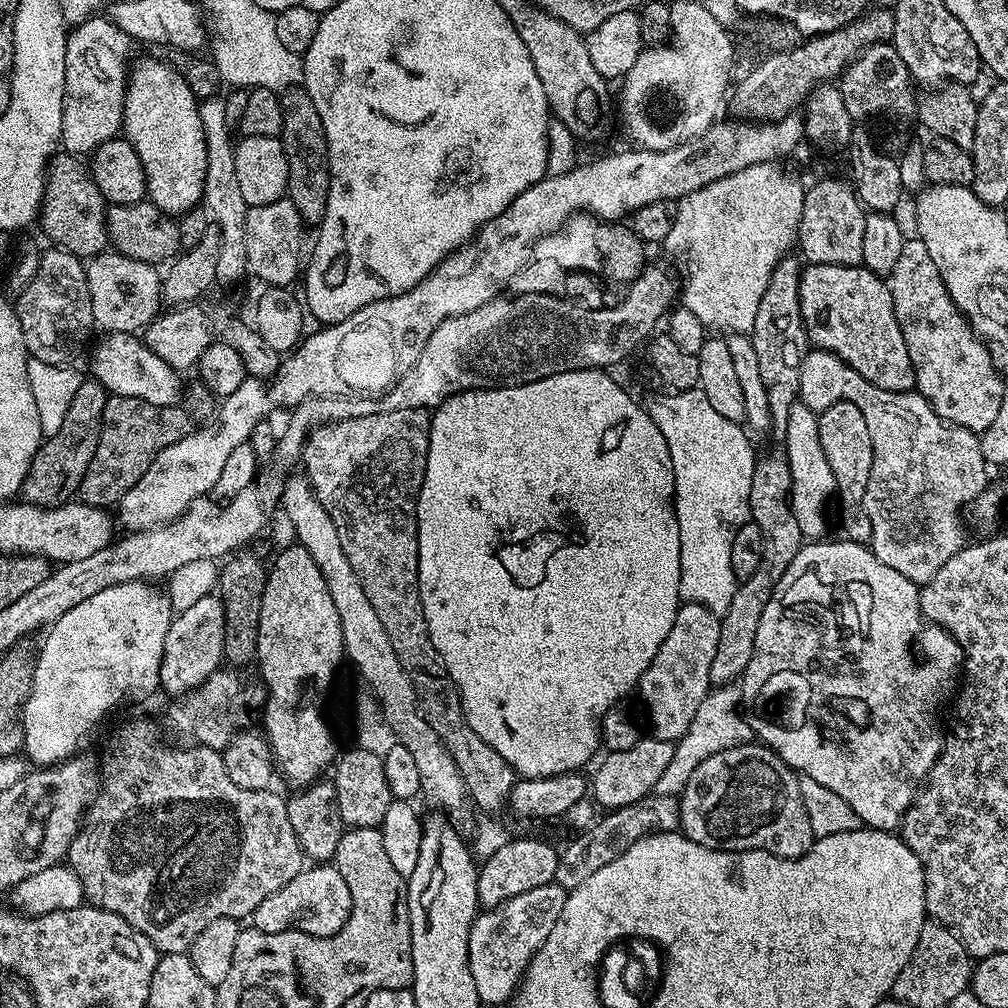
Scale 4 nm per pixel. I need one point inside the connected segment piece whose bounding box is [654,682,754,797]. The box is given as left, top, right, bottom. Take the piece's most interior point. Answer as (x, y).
(717, 726)

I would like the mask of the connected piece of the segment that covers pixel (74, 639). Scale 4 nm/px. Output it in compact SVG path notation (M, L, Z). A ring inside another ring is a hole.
M131 580L122 582L118 586L106 586L106 590L98 590L98 594L93 594L91 598L86 598L86 602L78 602L74 610L66 610L62 618L55 620L47 629L48 637L38 648L36 657L36 669L34 670L34 686L30 690L30 698L24 707L24 746L23 751L27 759L36 766L55 766L64 763L66 760L79 757L80 752L92 740L92 735L100 728L100 723L111 714L115 708L120 708L123 704L136 704L139 700L144 700L152 691L160 688L160 667L162 666L162 650L166 646L166 630L170 630L174 609L171 598L163 587L155 588L157 585L143 580Z

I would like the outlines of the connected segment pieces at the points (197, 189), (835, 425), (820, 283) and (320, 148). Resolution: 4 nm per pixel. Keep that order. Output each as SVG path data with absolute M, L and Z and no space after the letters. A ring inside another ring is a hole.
M144 60L131 69L124 90L123 139L134 146L134 154L142 161L148 187L147 199L169 214L183 214L197 207L204 198L206 182L206 134L202 134L202 118L196 95L186 86L183 75L160 60Z
M834 402L824 412L819 413L818 438L822 438L822 450L830 470L834 470L836 496L840 500L840 524L844 527L843 535L855 544L865 546L872 543L870 518L864 509L866 482L870 482L870 466L874 462L874 446L870 426L866 426L866 414L854 406L854 402Z
M808 264L800 273L800 309L808 339L819 351L832 352L842 358L866 382L891 392L911 392L916 386L914 366L910 362L910 350L906 350L906 338L898 326L894 314L892 291L881 277L863 266L826 266Z
M303 86L285 88L279 93L282 106L282 130L279 140L284 144L288 159L288 191L286 198L294 202L294 210L298 210L301 220L308 226L319 226L326 214L326 198L330 198L330 166L328 165L328 143L326 130L322 130L322 117L319 116L310 94Z

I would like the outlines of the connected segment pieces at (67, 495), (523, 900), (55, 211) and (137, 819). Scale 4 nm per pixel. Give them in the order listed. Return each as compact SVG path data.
M93 378L81 379L78 394L74 394L66 410L66 418L62 418L62 427L58 434L47 437L34 454L22 489L25 501L45 506L59 506L69 503L79 493L86 466L90 466L90 458L94 458L94 450L98 450L102 414L106 410L108 398L108 392L99 381Z
M555 882L546 886L534 886L496 908L489 908L477 915L470 926L470 974L474 974L474 986L478 986L481 1005L504 1004L511 1001L524 978L524 971L534 954L550 938L562 906L566 906L568 892Z
M60 150L49 160L38 224L44 227L55 247L65 248L81 258L99 256L109 247L106 201L94 182L89 165L81 157Z
M132 720L125 728L120 728L116 732L116 737L112 740L112 749L104 756L104 772L102 768L102 779L98 784L98 791L92 797L92 803L88 805L88 811L84 813L84 819L81 823L80 829L76 832L76 837L70 842L68 847L68 854L66 857L67 867L73 868L78 874L78 878L82 882L82 890L84 891L85 901L93 908L101 908L110 914L118 914L125 920L135 932L146 934L146 938L150 938L150 942L156 947L156 951L163 954L165 952L183 952L187 953L188 949L192 947L194 938L198 938L198 934L202 934L202 930L206 926L210 926L210 922L214 922L214 918L234 918L238 921L243 921L245 918L251 917L254 909L265 898L270 898L270 894L274 894L274 890L278 890L286 882L290 882L290 878L294 878L299 872L303 872L306 867L306 857L303 850L300 848L298 838L294 834L294 826L290 826L290 818L288 817L288 806L285 797L279 796L276 790L269 790L263 788L262 790L242 790L242 786L238 786L230 779L230 774L226 774L226 766L224 765L224 757L217 749L206 748L203 746L184 746L188 748L175 748L172 744L167 744L166 741L160 737L160 732L148 720Z

